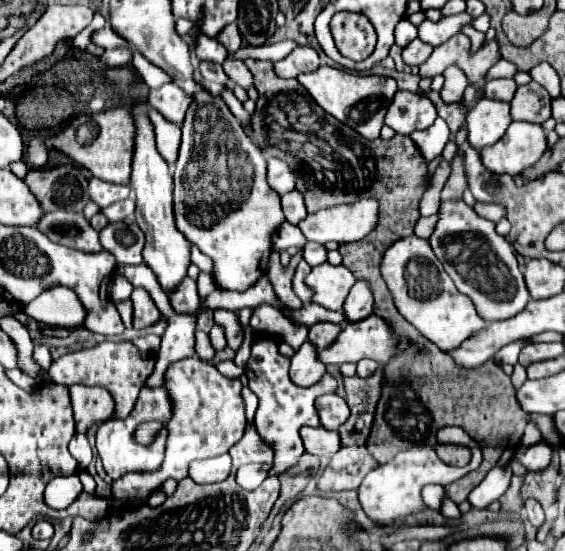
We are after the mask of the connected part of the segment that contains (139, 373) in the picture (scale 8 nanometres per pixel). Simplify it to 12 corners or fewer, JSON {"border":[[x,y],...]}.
{"border":[[100,343],[56,359],[64,385],[106,387],[114,419],[134,409],[154,353]]}

